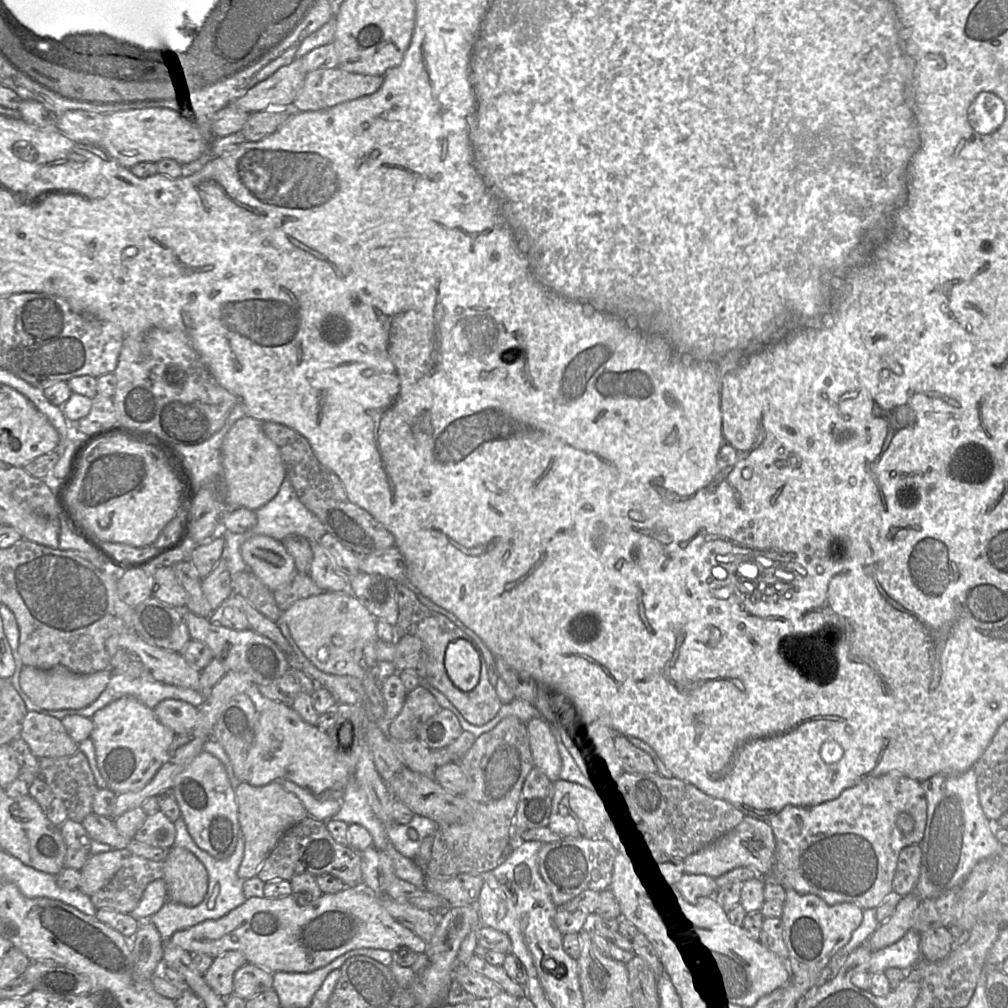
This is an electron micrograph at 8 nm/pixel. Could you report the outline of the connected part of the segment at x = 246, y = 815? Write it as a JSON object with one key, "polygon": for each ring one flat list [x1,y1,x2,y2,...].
{"polygon":[[240,781,234,791,238,805,238,822,245,840,244,855,237,875,246,880,257,875,283,833,304,819,308,813,298,797,287,791,279,781,260,786]]}

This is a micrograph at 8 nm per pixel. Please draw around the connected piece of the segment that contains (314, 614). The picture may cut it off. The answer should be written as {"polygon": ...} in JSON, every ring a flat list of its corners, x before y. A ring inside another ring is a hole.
{"polygon":[[323,592,295,601,281,613,291,636,320,671,362,680,376,665,376,618,351,592]]}

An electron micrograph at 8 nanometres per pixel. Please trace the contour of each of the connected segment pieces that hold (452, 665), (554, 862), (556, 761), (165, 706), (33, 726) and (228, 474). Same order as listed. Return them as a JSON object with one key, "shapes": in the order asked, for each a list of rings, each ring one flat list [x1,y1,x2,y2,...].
{"shapes":[[[457,639,448,644,444,665,446,674,454,687,469,692,476,687,480,677,480,655,472,643]],[[564,837,545,843,538,853,538,871,556,908,565,906,584,891,601,893,610,888,616,852,603,838,586,839]],[[533,718,526,723,526,728,534,766,552,783,556,782,560,777,562,761,552,727,542,718]],[[164,699,153,708,158,720,175,734,187,733,196,724,198,708,177,699]],[[36,711,25,715,20,737,37,758,70,756,78,751,78,743,70,737,60,719]],[[250,416,237,420,222,442,222,494,230,508,257,510,278,493,286,469,276,444,264,433,263,422]]]}

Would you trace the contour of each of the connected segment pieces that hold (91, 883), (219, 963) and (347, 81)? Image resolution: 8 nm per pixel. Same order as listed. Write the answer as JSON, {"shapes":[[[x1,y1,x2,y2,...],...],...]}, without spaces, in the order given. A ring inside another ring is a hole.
{"shapes":[[[111,849,107,852,91,854,80,869,81,880,78,889,92,896,102,889,121,868,124,851]],[[228,951,213,958,212,964,203,975,207,985,220,997,233,995,233,977,235,972,247,964,240,951]],[[340,67,317,69,306,74,304,84,291,107,295,112,318,111,331,108,340,103,371,95,378,91,384,76,352,73]]]}

